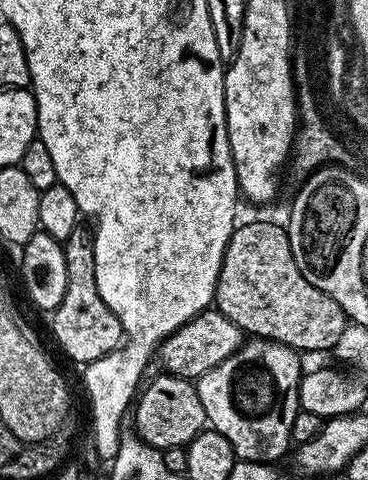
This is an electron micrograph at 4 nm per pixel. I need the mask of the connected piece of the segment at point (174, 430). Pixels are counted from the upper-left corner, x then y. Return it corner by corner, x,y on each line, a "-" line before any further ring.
164,371
158,372
158,374
158,377
150,379
149,386
147,386
147,381
147,384
135,397
135,404
131,409
131,419
133,415
133,425
137,429
133,429
136,436
157,450
170,449
171,447
187,447
193,442
195,435
199,435
207,428
203,403
199,400
199,391
196,384
190,378
176,377
174,373

